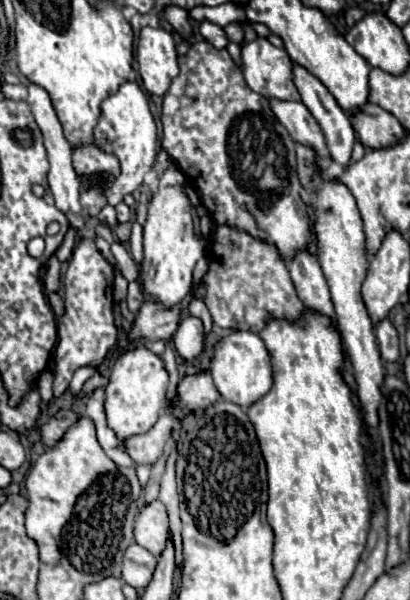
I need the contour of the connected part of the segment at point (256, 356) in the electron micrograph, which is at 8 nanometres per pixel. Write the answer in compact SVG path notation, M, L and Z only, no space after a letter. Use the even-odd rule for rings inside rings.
M232 332L218 346L214 348L212 360L210 360L210 374L214 378L214 384L222 398L242 406L246 410L252 406L256 400L266 396L274 384L274 372L272 372L272 362L270 362L270 352L262 338L254 332Z

